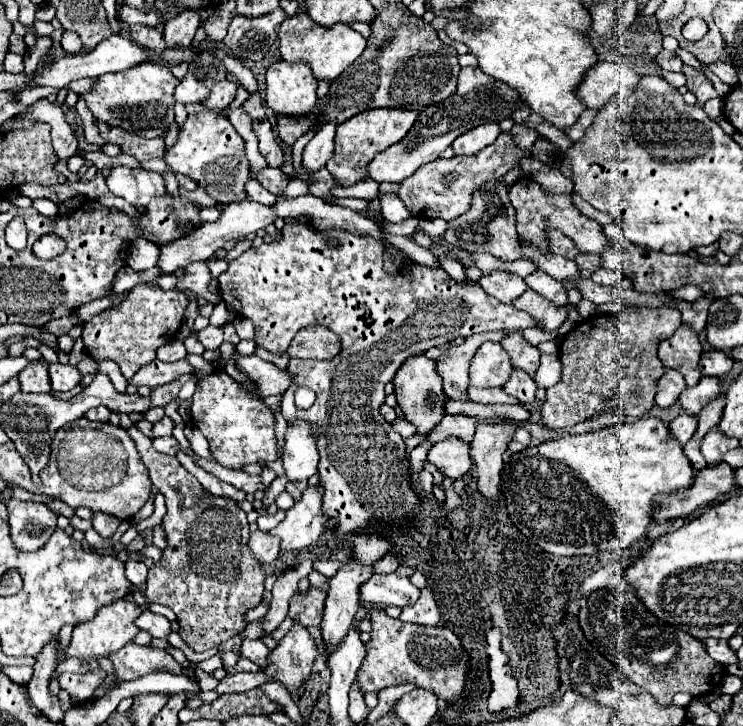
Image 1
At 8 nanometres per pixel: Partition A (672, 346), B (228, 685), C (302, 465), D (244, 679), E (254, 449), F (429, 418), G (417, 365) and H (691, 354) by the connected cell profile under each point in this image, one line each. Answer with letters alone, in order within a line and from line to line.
A H
B D
C
E
F G

